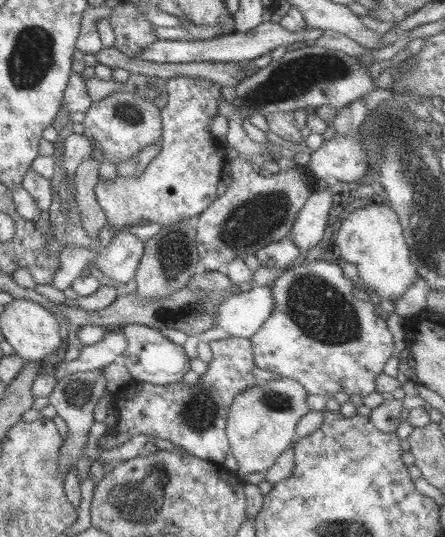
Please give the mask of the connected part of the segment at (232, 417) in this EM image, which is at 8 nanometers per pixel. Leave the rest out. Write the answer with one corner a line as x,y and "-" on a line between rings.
280,378
257,382
239,392
228,406
224,434
229,452
237,462
235,476
245,478
253,472
263,473
300,435
295,434
297,420
311,412
305,404
307,392
295,380

